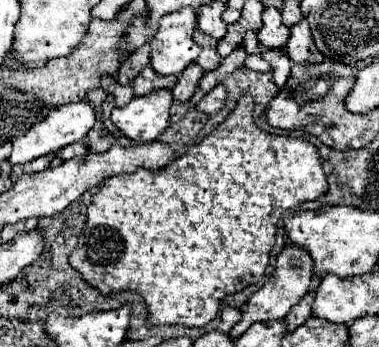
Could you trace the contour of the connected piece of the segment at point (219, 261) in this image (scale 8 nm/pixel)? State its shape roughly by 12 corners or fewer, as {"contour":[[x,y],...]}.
{"contour":[[253,98],[105,180],[69,262],[201,328],[327,176]]}

